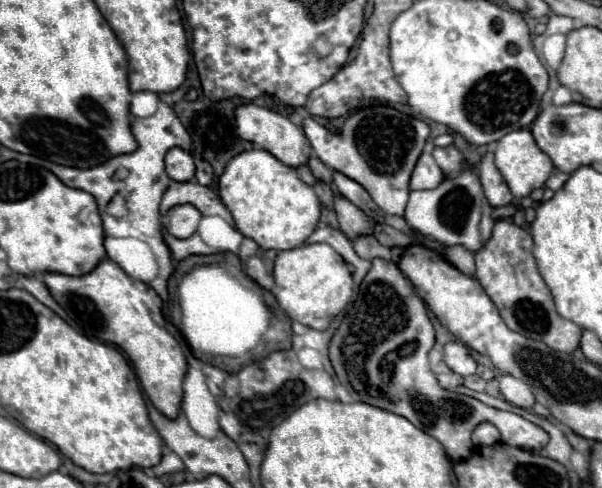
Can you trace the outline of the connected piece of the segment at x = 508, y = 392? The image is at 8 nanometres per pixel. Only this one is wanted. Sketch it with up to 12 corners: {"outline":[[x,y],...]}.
{"outline":[[501,374],[499,390],[509,404],[531,408],[535,396],[523,380]]}

